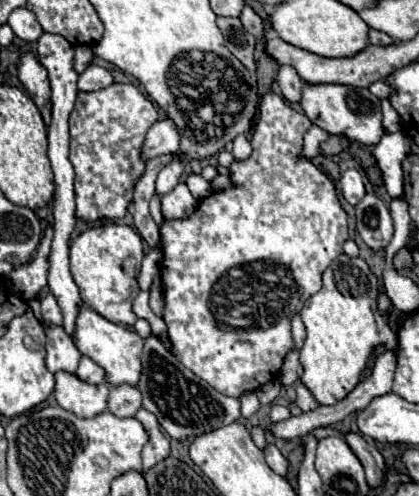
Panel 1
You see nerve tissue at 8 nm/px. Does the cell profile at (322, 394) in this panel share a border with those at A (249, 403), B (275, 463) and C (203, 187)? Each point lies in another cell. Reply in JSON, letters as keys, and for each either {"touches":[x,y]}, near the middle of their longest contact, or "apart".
{"A":"apart","B":"apart","C":"apart"}

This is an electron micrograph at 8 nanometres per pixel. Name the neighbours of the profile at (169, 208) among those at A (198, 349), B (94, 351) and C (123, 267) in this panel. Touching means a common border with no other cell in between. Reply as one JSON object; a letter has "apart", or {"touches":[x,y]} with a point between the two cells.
{"A":{"touches":[185,216]},"B":"apart","C":"apart"}

